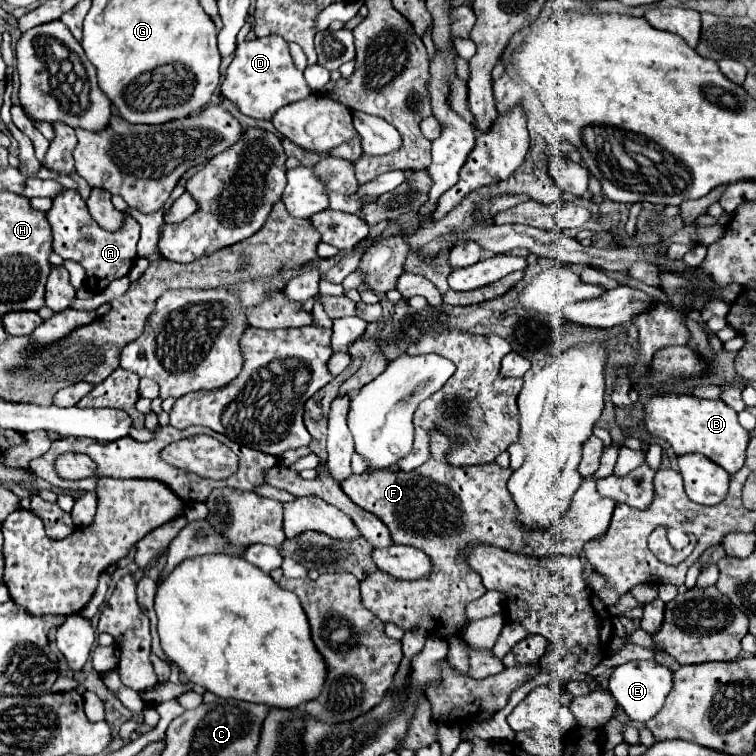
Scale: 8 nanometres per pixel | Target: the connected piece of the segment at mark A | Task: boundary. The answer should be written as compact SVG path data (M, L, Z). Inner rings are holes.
M64 188L52 198L52 208L46 212L46 218L54 234L54 252L84 266L88 288L102 288L102 284L122 278L130 272L136 260L136 242L140 238L140 224L132 216L126 216L116 232L108 232L100 228L96 220L92 220L82 196L76 190Z

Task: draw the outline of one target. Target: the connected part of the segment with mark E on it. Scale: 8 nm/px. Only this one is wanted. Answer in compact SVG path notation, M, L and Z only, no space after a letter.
M654 660L626 662L622 666L616 666L610 676L612 696L624 708L624 712L636 722L652 720L652 716L656 716L660 712L660 708L664 706L664 700L670 690L672 690L672 672Z

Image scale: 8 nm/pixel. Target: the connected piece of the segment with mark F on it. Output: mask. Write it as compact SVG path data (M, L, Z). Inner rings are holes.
M432 432L432 460L422 464L420 468L412 472L364 472L364 474L352 474L348 480L344 480L344 494L360 508L376 514L390 530L392 540L396 544L410 544L418 546L428 556L432 556L432 562L436 564L434 576L428 576L428 580L396 580L380 570L372 572L366 576L360 584L362 590L362 602L368 610L372 610L382 622L394 622L402 630L414 630L414 628L424 628L430 636L448 640L458 638L464 640L464 628L468 624L466 620L466 604L478 600L486 588L476 572L472 572L464 560L460 558L460 548L468 544L468 540L480 540L486 544L496 544L500 548L512 550L512 552L522 552L522 554L532 554L532 556L554 556L554 554L578 554L584 550L584 544L590 540L600 538L606 534L608 524L612 520L612 512L616 502L600 498L596 492L596 478L586 476L582 478L580 488L572 496L572 504L566 512L564 518L560 518L554 526L550 528L526 528L518 520L516 514L516 504L512 500L512 494L508 492L508 478L512 476L512 470L504 470L496 464L486 464L480 468L452 468L450 464L444 464L444 452L448 452L450 440L442 432Z

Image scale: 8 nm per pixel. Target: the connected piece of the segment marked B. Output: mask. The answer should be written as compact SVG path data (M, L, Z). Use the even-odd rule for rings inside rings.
M670 392L656 394L650 396L644 404L644 426L652 438L658 436L668 440L678 456L688 452L700 452L720 464L730 474L740 470L746 460L746 446L750 434L740 426L736 410L722 400L706 400L690 394Z

